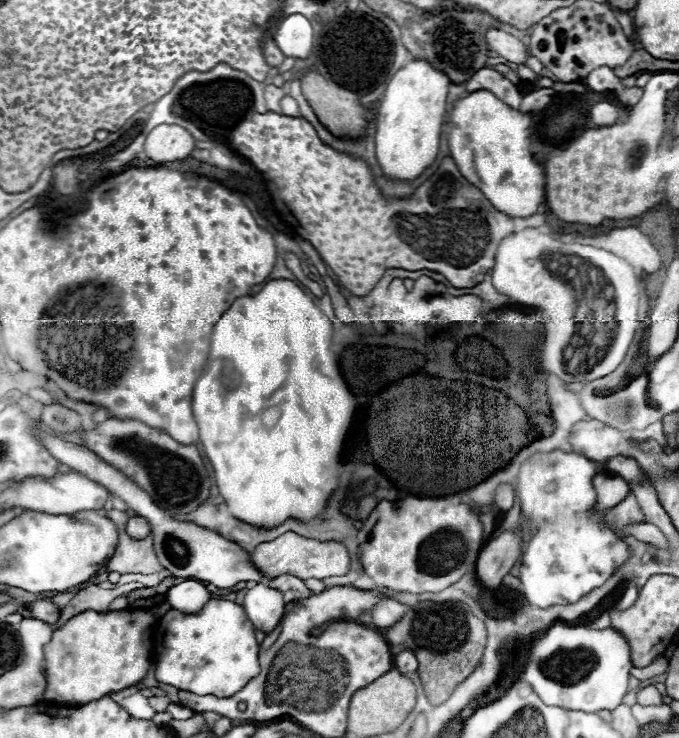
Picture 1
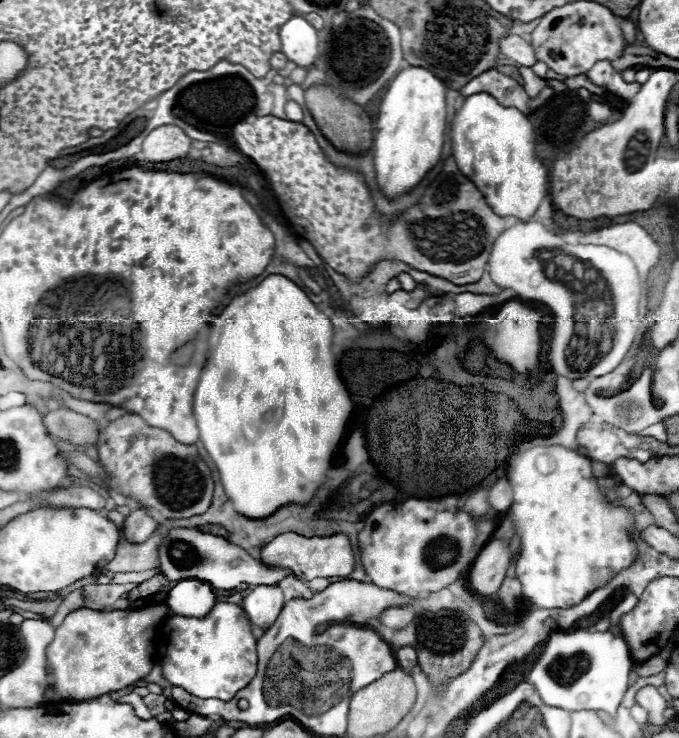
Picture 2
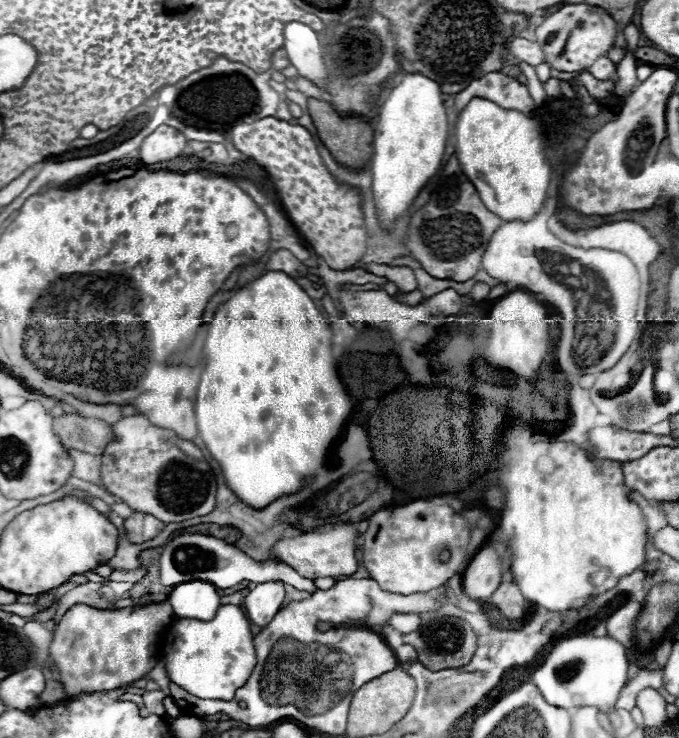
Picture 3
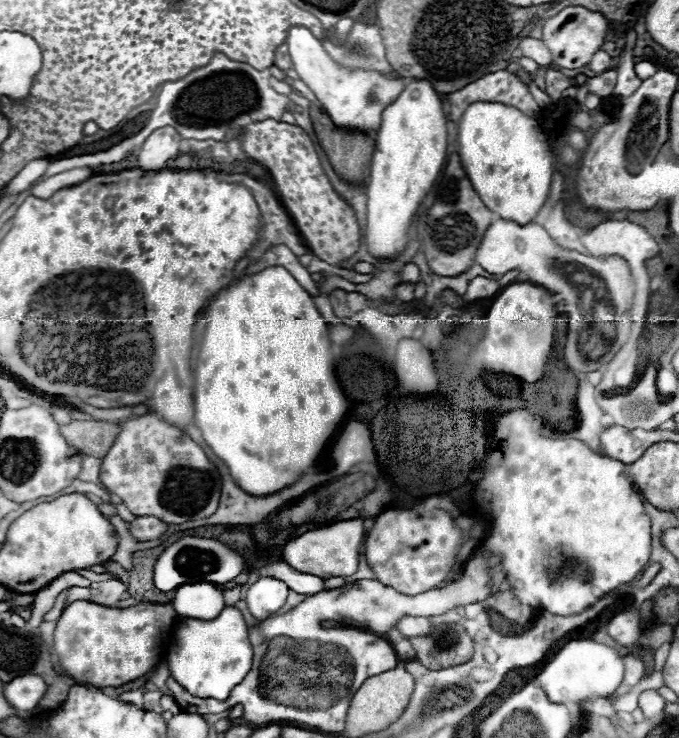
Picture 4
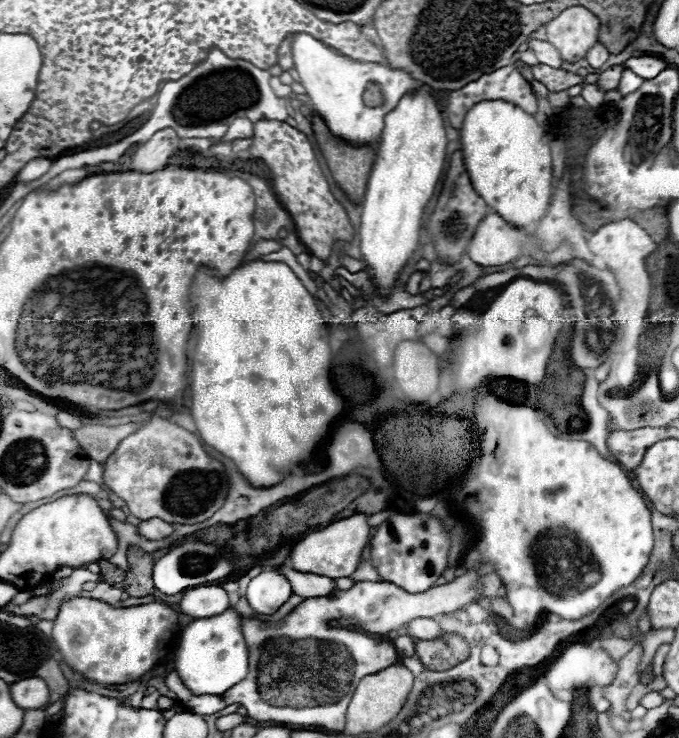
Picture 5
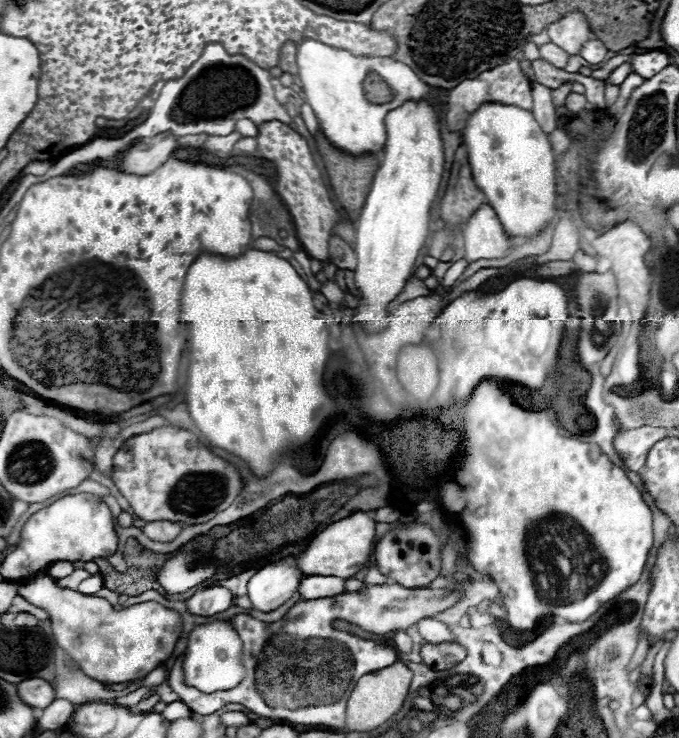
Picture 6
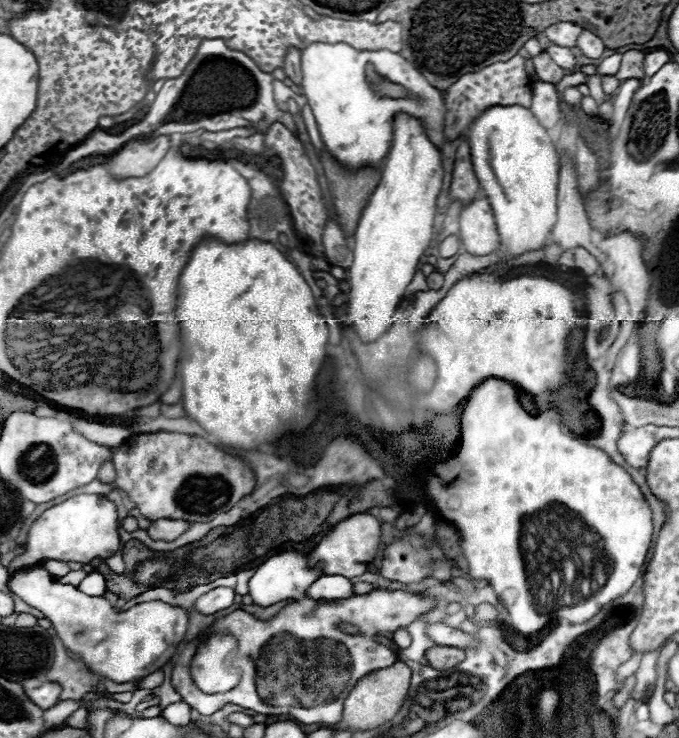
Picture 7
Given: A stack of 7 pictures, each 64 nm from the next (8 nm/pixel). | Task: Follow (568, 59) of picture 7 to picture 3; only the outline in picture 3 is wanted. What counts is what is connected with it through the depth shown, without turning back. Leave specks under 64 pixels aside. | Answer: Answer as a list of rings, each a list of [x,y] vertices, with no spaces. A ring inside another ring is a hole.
[[[514,38],[510,44],[510,54],[514,54],[518,60],[524,60],[532,66],[538,66],[544,62],[544,52],[538,42],[530,42],[526,38]]]

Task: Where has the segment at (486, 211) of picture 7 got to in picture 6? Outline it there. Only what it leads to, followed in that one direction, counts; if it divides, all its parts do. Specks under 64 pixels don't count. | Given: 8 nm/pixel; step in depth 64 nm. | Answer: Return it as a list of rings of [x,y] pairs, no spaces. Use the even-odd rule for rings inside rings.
[[[484,202],[464,224],[462,230],[466,260],[502,258],[510,250],[512,242],[504,234],[496,212]]]

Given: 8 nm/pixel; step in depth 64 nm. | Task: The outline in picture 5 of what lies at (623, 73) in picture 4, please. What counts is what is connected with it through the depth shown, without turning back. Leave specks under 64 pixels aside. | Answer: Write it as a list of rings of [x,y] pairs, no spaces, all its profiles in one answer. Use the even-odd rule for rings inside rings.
[[[628,68],[624,70],[624,74],[622,74],[622,80],[620,80],[620,84],[618,84],[618,92],[622,94],[622,96],[628,96],[630,92],[634,92],[634,90],[638,90],[640,86],[642,86],[642,78],[640,76],[636,76],[634,72],[630,72]]]

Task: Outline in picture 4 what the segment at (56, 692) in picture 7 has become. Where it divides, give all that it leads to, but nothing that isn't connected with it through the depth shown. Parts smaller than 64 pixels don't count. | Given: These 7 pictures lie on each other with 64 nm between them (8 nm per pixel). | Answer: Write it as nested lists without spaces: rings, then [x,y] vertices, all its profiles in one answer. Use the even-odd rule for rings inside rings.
[[[38,674],[18,676],[18,680],[4,684],[6,700],[20,712],[34,710],[44,694],[46,694],[46,682]]]

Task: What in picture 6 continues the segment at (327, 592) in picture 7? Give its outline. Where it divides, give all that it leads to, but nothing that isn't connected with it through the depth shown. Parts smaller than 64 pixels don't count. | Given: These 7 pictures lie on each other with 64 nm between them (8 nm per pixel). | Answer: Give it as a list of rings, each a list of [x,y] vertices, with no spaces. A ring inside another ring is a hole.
[[[308,576],[300,584],[300,594],[306,600],[316,600],[316,598],[332,598],[340,596],[346,592],[344,588],[344,578],[338,576]]]

